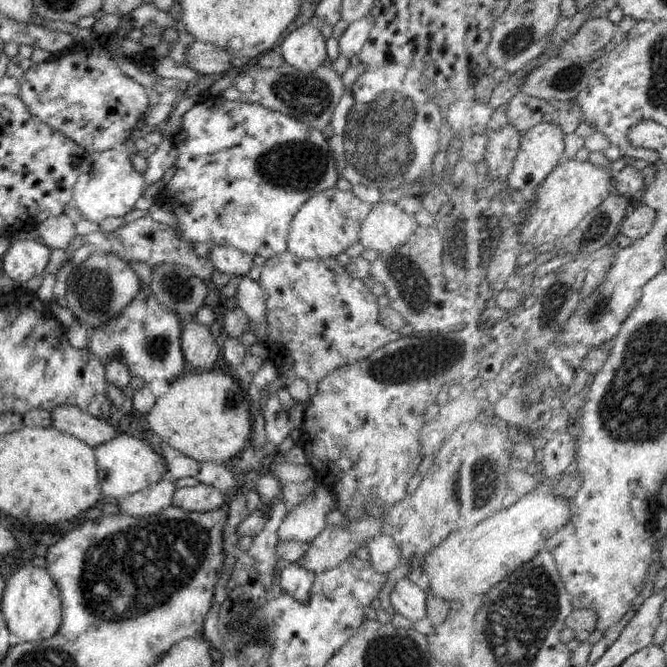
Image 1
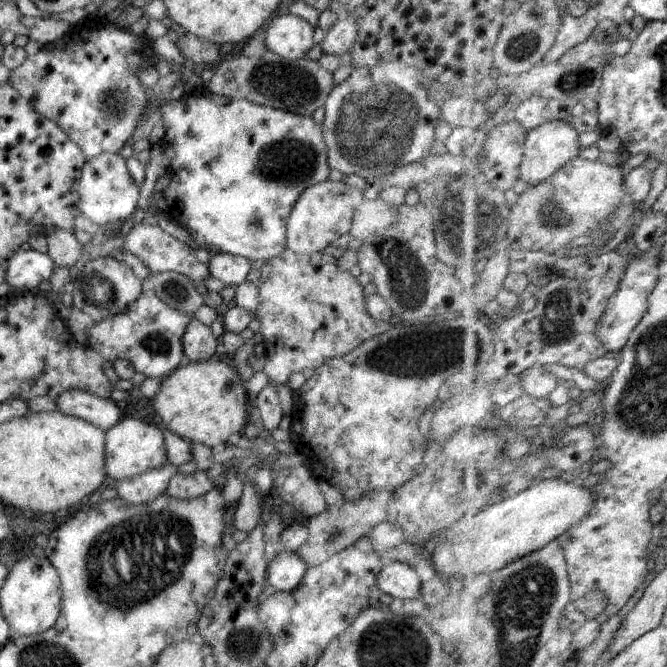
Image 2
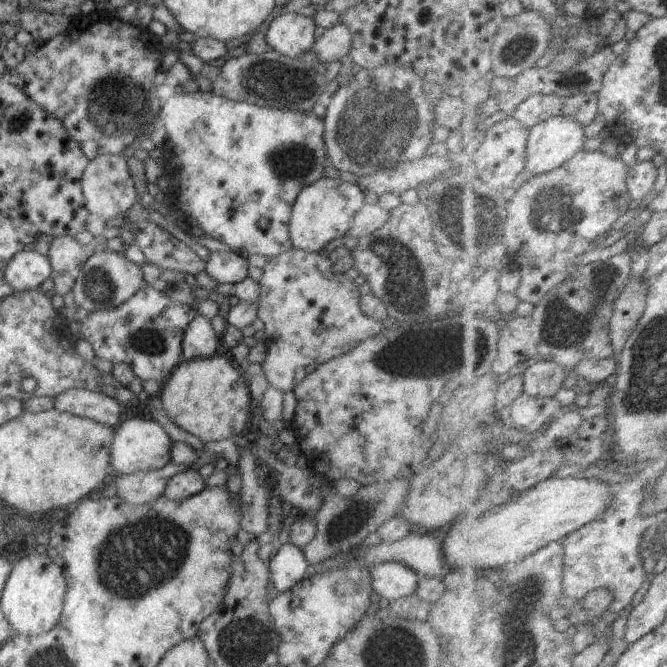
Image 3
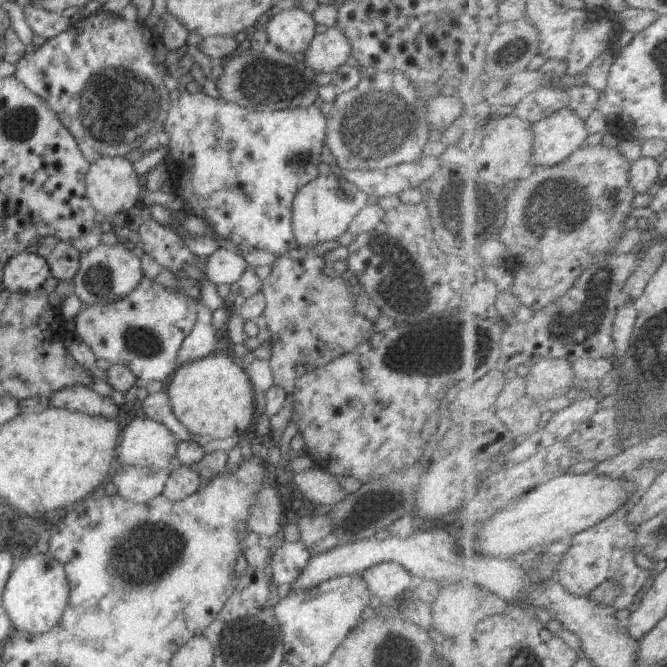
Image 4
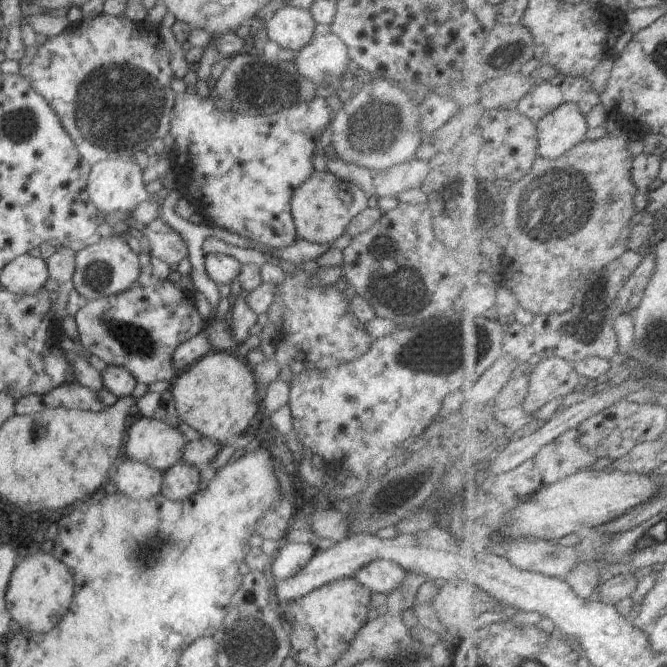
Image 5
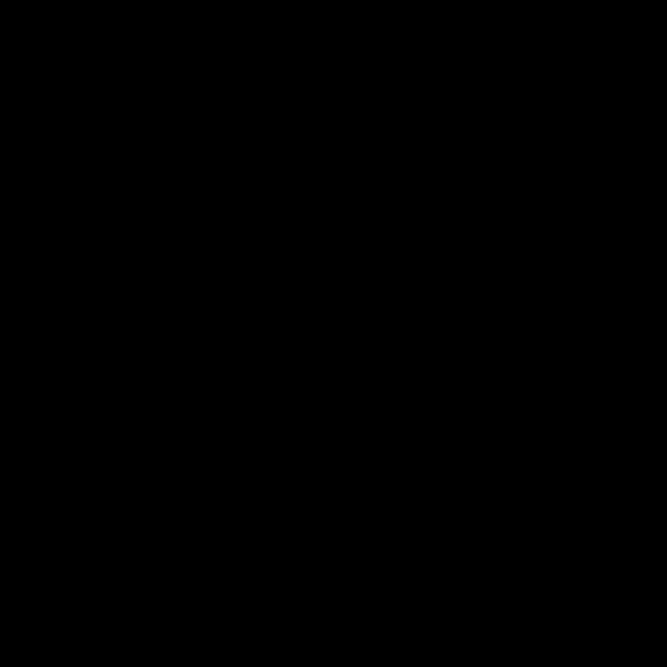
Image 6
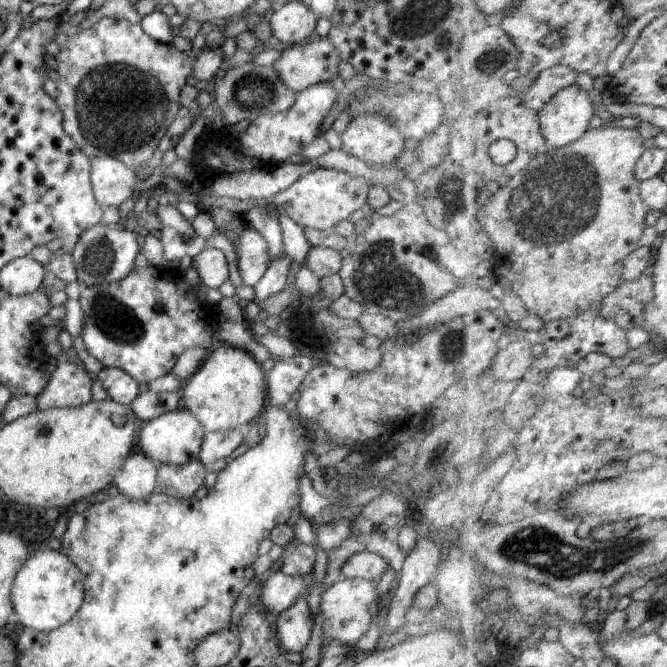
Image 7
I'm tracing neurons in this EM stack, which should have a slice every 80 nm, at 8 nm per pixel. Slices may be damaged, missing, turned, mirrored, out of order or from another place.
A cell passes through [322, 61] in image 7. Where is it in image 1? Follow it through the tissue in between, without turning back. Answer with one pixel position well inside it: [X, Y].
[352, 40]

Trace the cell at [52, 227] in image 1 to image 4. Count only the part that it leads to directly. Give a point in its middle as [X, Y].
[63, 261]

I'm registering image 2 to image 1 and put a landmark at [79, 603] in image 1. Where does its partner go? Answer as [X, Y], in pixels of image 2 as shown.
[77, 596]

